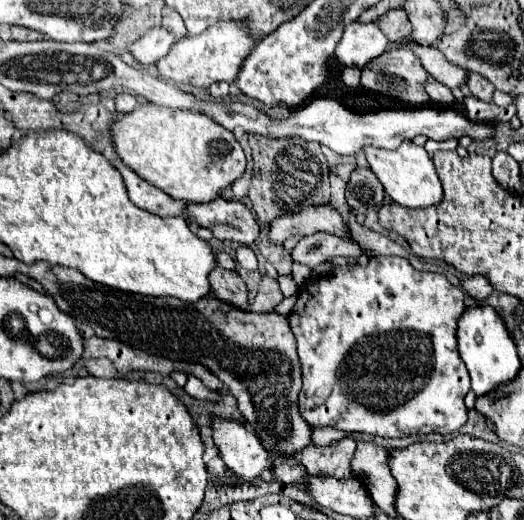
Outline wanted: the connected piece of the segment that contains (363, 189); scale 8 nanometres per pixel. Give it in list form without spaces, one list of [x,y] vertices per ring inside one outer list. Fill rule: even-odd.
[[[355,168],[347,182],[347,204],[351,210],[367,210],[379,206],[385,198],[383,186],[369,168]]]

